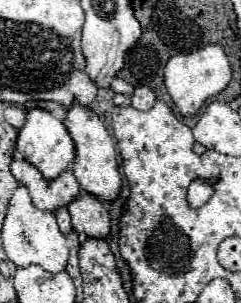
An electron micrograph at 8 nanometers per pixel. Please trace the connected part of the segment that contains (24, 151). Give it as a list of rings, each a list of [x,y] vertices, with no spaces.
[[[32,108],[28,112],[28,120],[18,132],[18,142],[16,142],[16,152],[28,160],[32,166],[36,166],[46,180],[54,180],[64,172],[72,162],[74,162],[74,142],[66,130],[66,126],[56,120],[50,112],[42,108]]]

